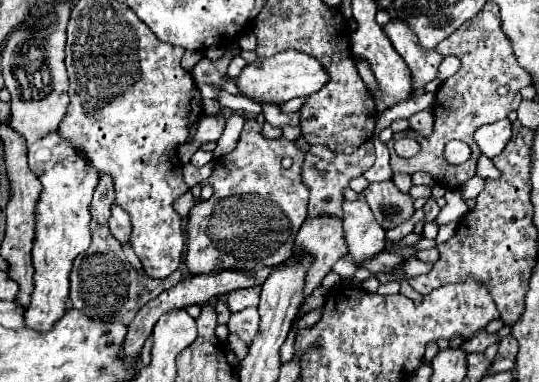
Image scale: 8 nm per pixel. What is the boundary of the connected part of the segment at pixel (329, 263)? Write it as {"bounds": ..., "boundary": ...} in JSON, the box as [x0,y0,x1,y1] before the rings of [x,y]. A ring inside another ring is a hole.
{"bounds":[295,216,347,302],"boundary":[[[331,216],[317,220],[307,218],[295,238],[295,252],[313,256],[313,264],[305,274],[305,288],[303,288],[303,302],[305,302],[305,298],[311,296],[311,292],[321,286],[323,278],[331,272],[333,264],[347,254],[341,220]]]}

